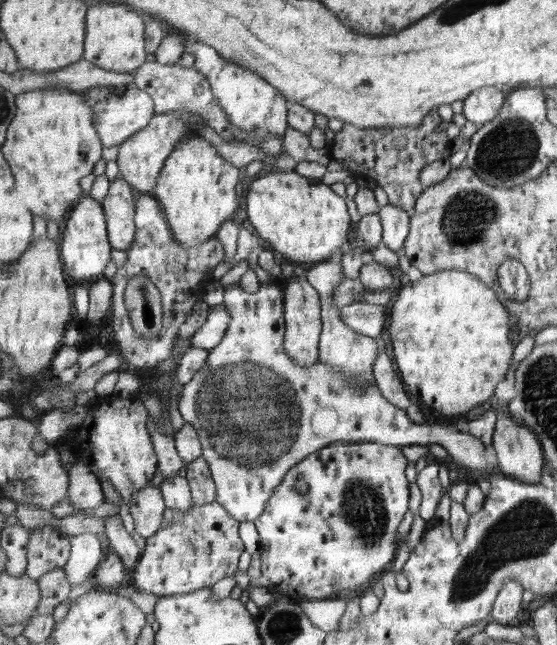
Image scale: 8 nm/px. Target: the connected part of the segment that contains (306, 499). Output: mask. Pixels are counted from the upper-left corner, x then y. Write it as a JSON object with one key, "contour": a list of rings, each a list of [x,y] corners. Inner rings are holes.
{"contour":[[[337,442],[308,456],[288,472],[276,488],[265,513],[256,520],[260,534],[261,568],[281,597],[329,599],[343,590],[357,590],[383,572],[397,554],[397,528],[409,511],[409,480],[403,450],[373,442]],[[304,480],[308,491],[301,494],[297,482]]]}

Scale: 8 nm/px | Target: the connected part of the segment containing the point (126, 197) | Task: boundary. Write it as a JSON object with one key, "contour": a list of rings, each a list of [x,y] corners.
{"contour":[[[123,175],[110,182],[109,194],[102,204],[107,217],[109,242],[117,251],[129,251],[137,239],[136,199],[134,188]]]}

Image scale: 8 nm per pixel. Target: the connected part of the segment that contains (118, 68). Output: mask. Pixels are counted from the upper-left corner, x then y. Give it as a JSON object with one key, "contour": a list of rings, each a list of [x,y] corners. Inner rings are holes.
{"contour":[[[101,2],[89,10],[84,58],[108,71],[133,73],[147,62],[146,24],[148,18],[128,4]]]}

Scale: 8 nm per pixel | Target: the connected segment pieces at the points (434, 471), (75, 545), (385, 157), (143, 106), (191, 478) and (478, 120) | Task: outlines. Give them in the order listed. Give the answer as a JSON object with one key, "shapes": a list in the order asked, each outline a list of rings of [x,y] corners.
{"shapes":[[[[441,462],[426,465],[417,474],[417,484],[421,490],[422,500],[419,506],[419,514],[423,520],[428,521],[435,517],[437,506],[443,498],[444,489],[439,480],[439,466]]],[[[93,532],[80,533],[72,538],[72,555],[64,569],[72,584],[83,584],[105,558],[98,536]]],[[[436,108],[425,117],[423,124],[417,127],[383,127],[381,129],[368,128],[362,129],[357,125],[346,123],[342,129],[334,136],[332,143],[331,158],[341,162],[344,169],[349,171],[353,176],[365,179],[371,178],[377,186],[383,187],[388,194],[391,204],[404,208],[411,216],[415,214],[416,204],[425,190],[423,188],[420,174],[424,166],[438,160],[445,160],[451,156],[448,147],[449,140],[442,132],[437,133],[437,126],[443,122]]],[[[135,84],[128,86],[125,92],[118,92],[108,86],[96,86],[82,92],[86,101],[94,108],[94,124],[104,146],[118,148],[125,141],[143,130],[156,115],[156,104],[153,97]]],[[[201,455],[195,462],[187,464],[187,478],[192,488],[194,503],[205,505],[216,502],[217,489],[209,463]]],[[[500,87],[478,88],[463,101],[463,114],[479,128],[496,118],[506,99],[507,94]]]]}

